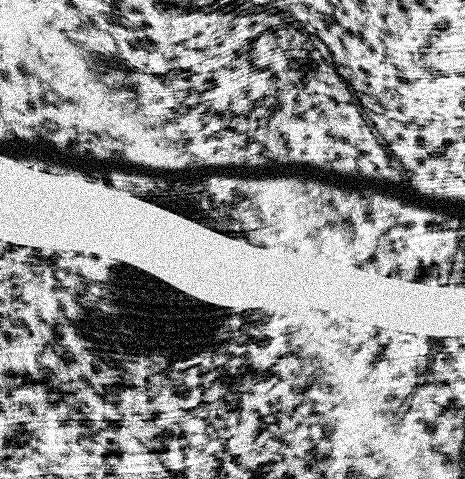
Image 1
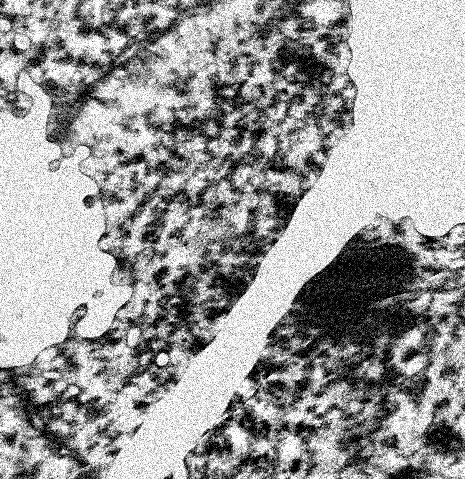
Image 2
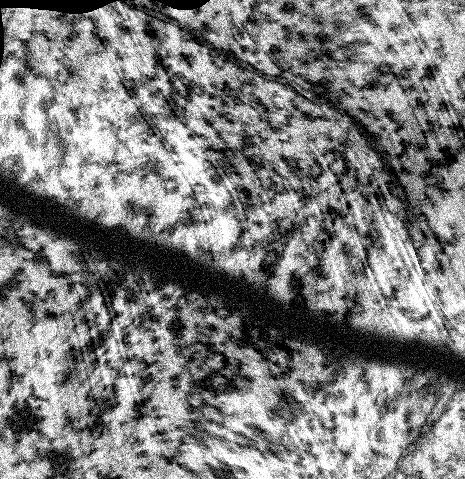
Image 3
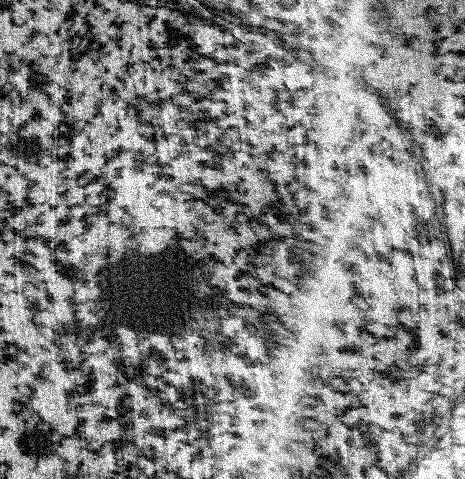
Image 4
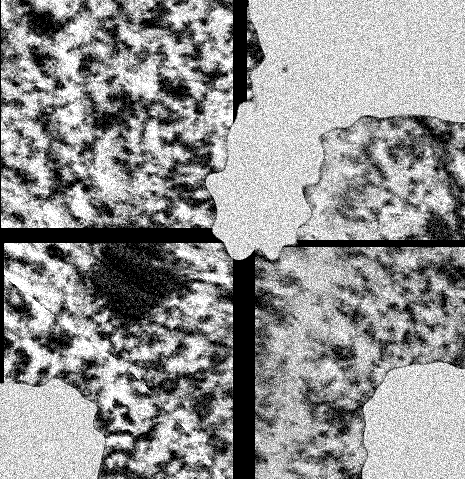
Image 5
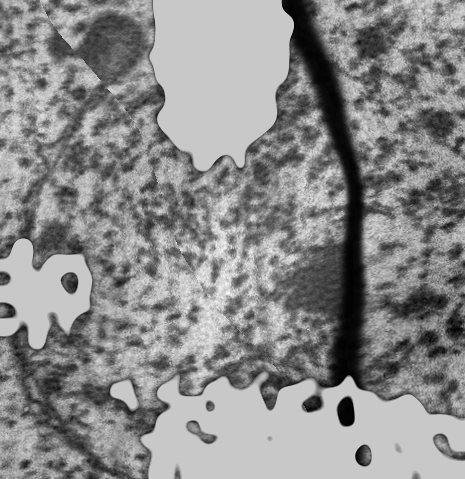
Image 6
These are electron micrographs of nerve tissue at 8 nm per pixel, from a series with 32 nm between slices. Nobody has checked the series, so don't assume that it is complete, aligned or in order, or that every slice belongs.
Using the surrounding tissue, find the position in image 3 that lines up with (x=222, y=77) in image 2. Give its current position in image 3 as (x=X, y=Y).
(x=237, y=127)

